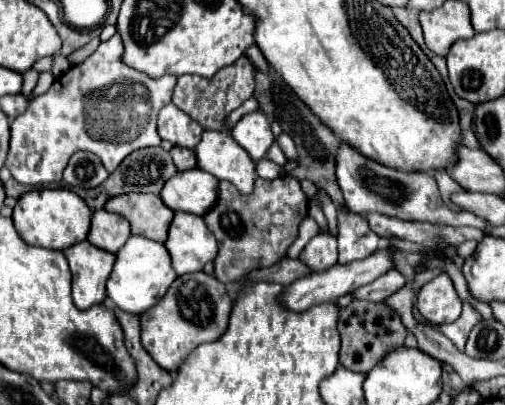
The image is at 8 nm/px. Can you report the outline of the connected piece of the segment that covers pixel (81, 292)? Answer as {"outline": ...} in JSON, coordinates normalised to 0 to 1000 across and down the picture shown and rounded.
{"outline":[[[172,593],[152,598],[125,622],[137,642],[137,662],[145,677],[145,746],[149,746],[149,756],[176,760],[184,751],[200,751],[208,741],[208,696],[212,696],[220,662],[228,652],[228,627],[220,627],[212,617],[196,617],[196,612],[180,607]]]}

